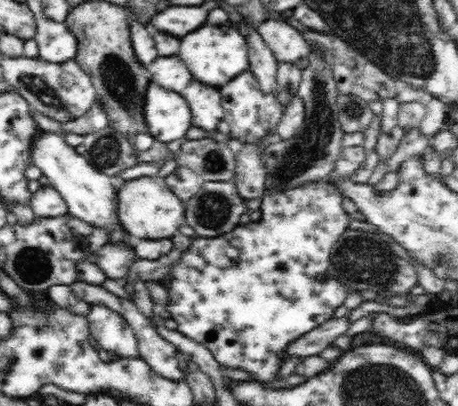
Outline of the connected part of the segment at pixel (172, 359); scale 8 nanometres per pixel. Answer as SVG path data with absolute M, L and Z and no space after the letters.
M76 281L70 286L72 292L74 292L78 298L84 300L88 305L92 302L96 302L96 304L100 302L100 304L104 304L121 314L124 320L126 320L133 329L136 342L138 342L139 357L142 358L156 373L159 373L162 377L169 380L180 381L182 379L185 381L185 374L178 366L178 359L176 358L177 349L172 343L168 343L166 339L162 339L162 337L158 335L156 325L150 321L148 316L142 313L142 310L136 306L134 301L120 298L111 292L108 292L105 288L102 288L101 285L90 285L88 283L83 283L82 281Z

